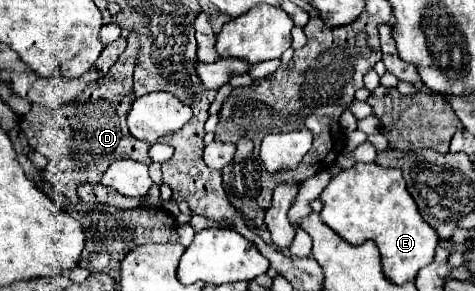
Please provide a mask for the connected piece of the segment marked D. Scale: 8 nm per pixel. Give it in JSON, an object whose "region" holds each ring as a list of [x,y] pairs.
{"region":[[[130,32],[126,50],[120,54],[106,76],[90,82],[80,96],[76,96],[62,108],[50,110],[46,106],[32,104],[32,110],[22,116],[20,128],[28,136],[30,146],[48,158],[48,166],[44,168],[46,180],[64,196],[68,196],[72,204],[78,204],[76,186],[82,182],[98,184],[102,174],[114,160],[132,158],[142,164],[152,164],[152,158],[148,154],[150,146],[134,140],[126,126],[128,108],[136,98],[132,90],[132,74],[136,68],[138,50],[138,36]]]}

